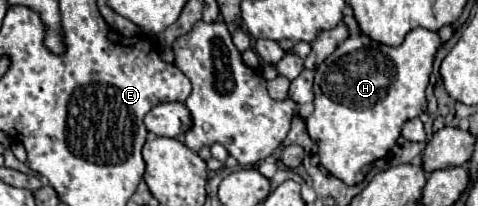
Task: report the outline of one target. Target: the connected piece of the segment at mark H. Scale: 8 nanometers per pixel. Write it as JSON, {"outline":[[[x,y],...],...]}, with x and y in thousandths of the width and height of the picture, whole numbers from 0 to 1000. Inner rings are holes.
{"outline":[[[887,131],[862,141],[833,228],[787,209],[770,170],[741,170],[661,335],[657,549],[640,578],[640,607],[653,684],[669,714],[669,791],[699,859],[724,898],[762,879],[774,801],[828,704],[845,587],[887,549],[887,442],[916,228],[916,160]]]}

